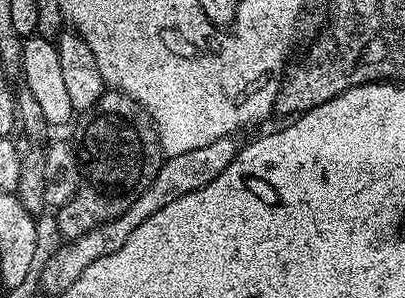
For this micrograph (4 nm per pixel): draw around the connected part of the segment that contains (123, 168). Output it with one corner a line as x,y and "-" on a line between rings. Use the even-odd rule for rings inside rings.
120,89
106,90
96,109
80,112
76,123
75,146
81,182
79,190
67,201
67,205
55,211
56,234
65,241
83,237
83,233
91,233
91,229
110,223
131,209
131,201
135,201
135,197
139,197
139,193
155,181
155,173
163,162
161,142
157,139
157,128
152,117

